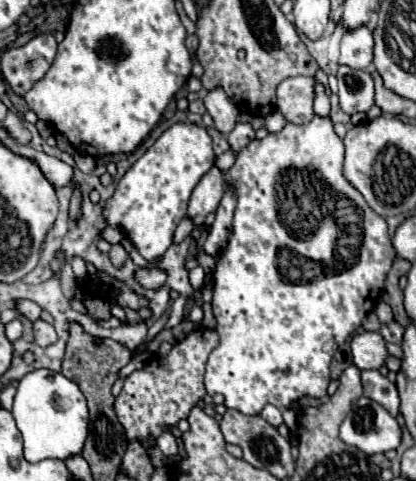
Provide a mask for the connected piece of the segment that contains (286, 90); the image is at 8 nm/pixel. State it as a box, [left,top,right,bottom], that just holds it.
[277,76,315,124]

